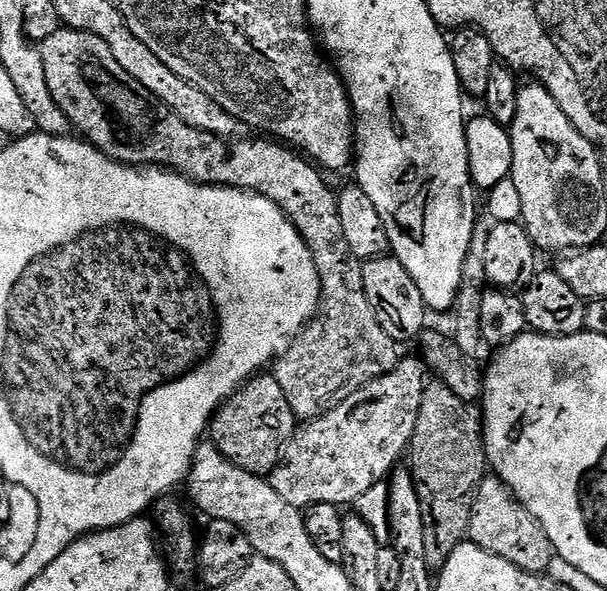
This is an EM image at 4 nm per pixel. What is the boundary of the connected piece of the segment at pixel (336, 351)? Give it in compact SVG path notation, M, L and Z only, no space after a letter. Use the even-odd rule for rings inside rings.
M63 27L55 31L51 39L40 42L39 48L43 55L43 68L47 70L47 85L51 87L51 95L55 95L55 103L59 103L59 107L67 115L70 126L74 130L78 129L76 132L89 144L94 145L100 153L105 153L122 165L145 167L152 163L157 167L172 167L193 179L204 178L201 176L209 173L210 182L259 193L271 199L299 231L315 259L321 276L321 305L312 321L301 330L296 341L277 358L271 369L279 387L283 387L283 395L287 395L287 403L291 403L291 411L297 418L307 422L327 415L335 407L339 407L339 403L355 395L355 391L397 367L398 342L393 341L387 331L383 331L371 303L367 303L367 291L363 287L361 270L363 263L347 243L347 235L339 219L337 193L329 190L328 183L321 178L322 170L316 164L310 163L292 148L273 139L237 139L228 149L225 146L228 144L222 138L213 137L210 133L204 133L183 123L168 107L162 105L155 95L151 95L147 87L139 83L139 79L131 79L131 75L127 75L127 71L119 67L115 55L111 55L111 47L107 47L107 43L103 43L103 39L95 35Z

